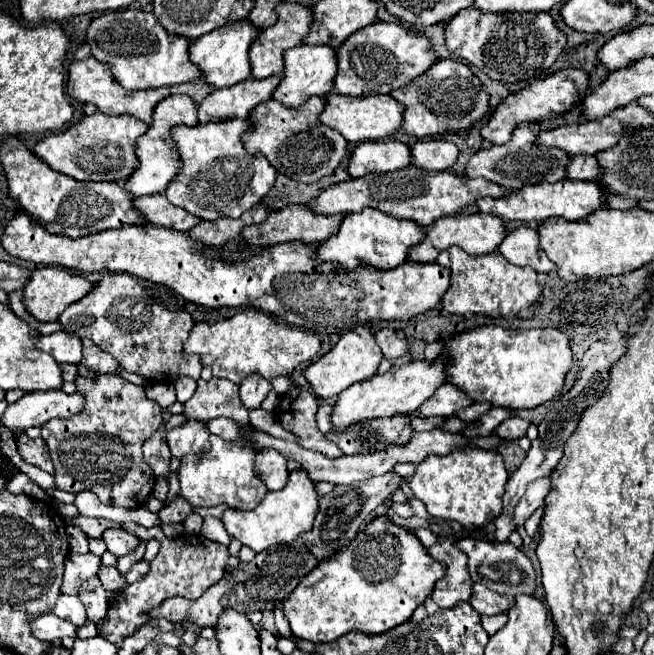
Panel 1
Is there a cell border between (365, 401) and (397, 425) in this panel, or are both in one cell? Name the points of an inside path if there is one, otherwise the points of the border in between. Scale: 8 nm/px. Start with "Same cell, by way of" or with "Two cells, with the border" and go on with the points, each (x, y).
Two cells, with the border (330, 432), (340, 435), (350, 426), (365, 422), (366, 420), (392, 417), (398, 414), (411, 415)

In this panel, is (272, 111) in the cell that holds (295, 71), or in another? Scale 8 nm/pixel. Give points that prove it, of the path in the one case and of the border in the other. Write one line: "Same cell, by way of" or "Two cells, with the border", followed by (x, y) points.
Two cells, with the border (273, 99), (284, 104), (286, 108), (299, 108), (312, 96), (325, 97)

